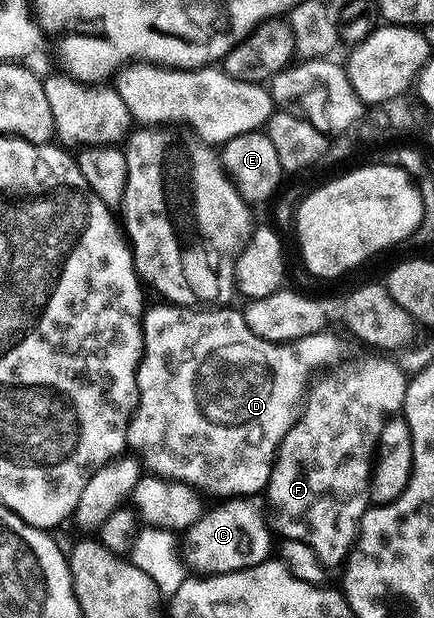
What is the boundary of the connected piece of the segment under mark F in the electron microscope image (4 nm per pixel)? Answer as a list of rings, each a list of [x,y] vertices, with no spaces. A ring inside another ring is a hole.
[[[367,353],[362,359],[353,359],[338,371],[329,371],[321,380],[308,388],[307,398],[300,408],[296,423],[283,437],[273,460],[273,472],[269,478],[268,506],[278,511],[285,519],[297,523],[296,534],[309,543],[317,554],[322,568],[340,568],[348,559],[361,519],[369,510],[369,477],[373,474],[375,452],[381,441],[381,430],[390,418],[405,406],[407,374],[396,363],[396,358],[385,353]]]

